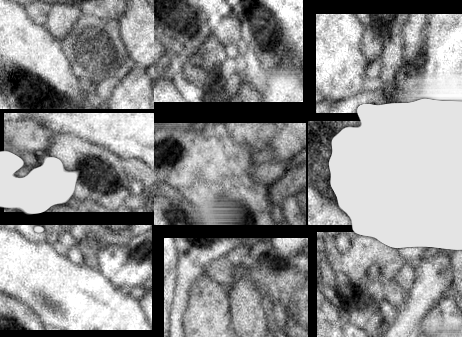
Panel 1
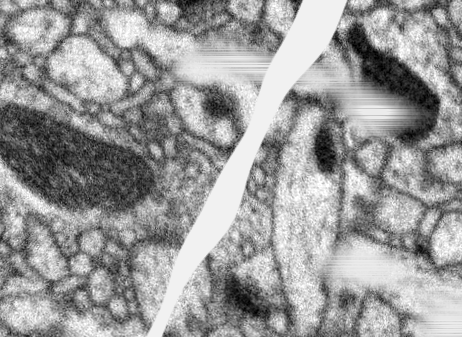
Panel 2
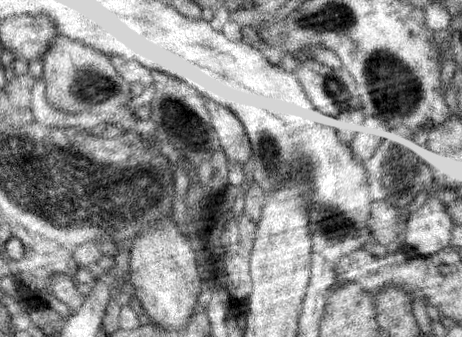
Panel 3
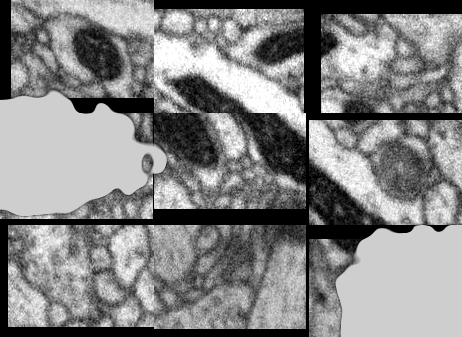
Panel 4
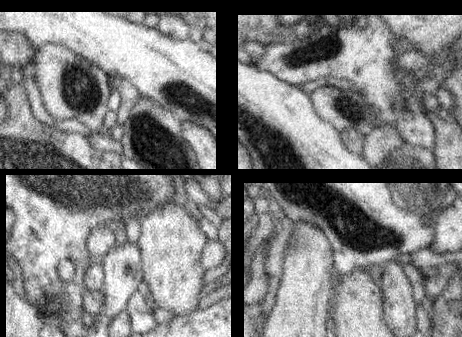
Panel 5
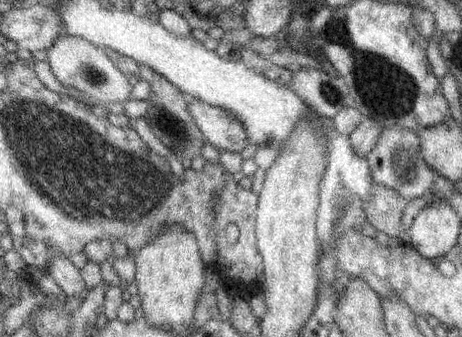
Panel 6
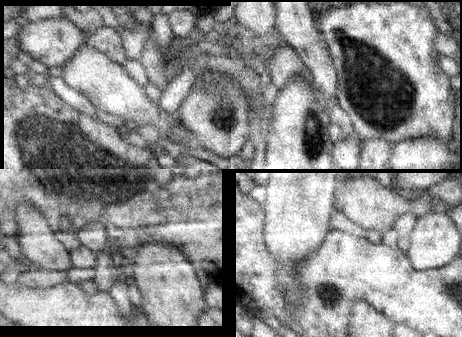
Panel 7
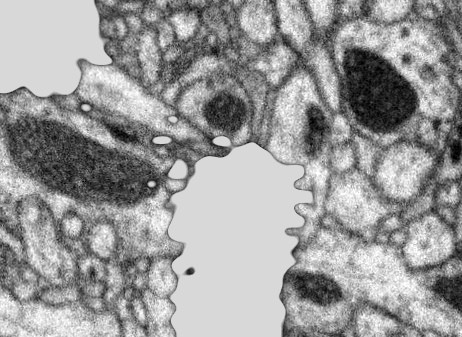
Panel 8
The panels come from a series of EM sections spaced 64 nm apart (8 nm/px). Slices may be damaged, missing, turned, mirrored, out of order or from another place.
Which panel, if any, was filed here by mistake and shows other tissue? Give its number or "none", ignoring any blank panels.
none

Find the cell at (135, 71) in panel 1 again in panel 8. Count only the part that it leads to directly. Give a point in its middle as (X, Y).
(430, 242)

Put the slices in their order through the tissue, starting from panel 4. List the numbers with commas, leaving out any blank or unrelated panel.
4, 5, 1, 3, 6, 2, 7, 8

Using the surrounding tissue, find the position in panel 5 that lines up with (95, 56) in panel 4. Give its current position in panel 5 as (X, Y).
(77, 88)

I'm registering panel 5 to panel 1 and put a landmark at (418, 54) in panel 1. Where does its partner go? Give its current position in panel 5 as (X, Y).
(269, 272)

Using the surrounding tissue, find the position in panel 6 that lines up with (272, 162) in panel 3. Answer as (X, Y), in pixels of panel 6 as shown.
(273, 148)

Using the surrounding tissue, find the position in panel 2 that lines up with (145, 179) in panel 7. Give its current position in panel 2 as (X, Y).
(143, 179)

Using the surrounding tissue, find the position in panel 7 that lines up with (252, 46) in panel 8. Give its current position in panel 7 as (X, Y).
(247, 40)

